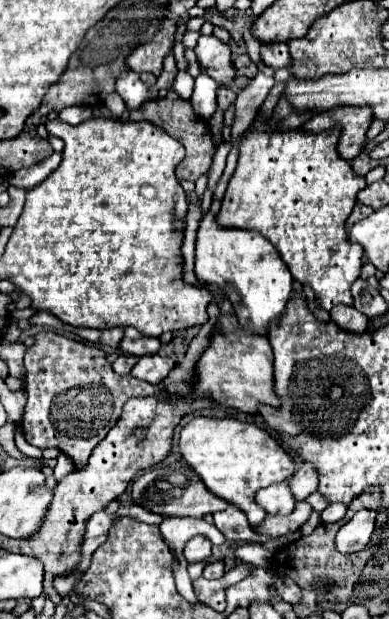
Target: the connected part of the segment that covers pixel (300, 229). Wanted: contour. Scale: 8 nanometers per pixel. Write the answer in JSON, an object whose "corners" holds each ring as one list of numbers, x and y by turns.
{"corners":[[271,119,257,123,255,129,239,139,239,161,229,179,221,211,217,215,217,221,223,227,251,229,267,237,279,249,291,275,299,283,311,285,321,301,321,307,327,311,339,303,353,305,351,285,359,277,363,265,363,247,347,239,345,221,357,203,357,193,367,183,365,177,353,173,349,161,337,155,339,135,341,127,331,127,321,133,307,133,303,129,279,131]]}

